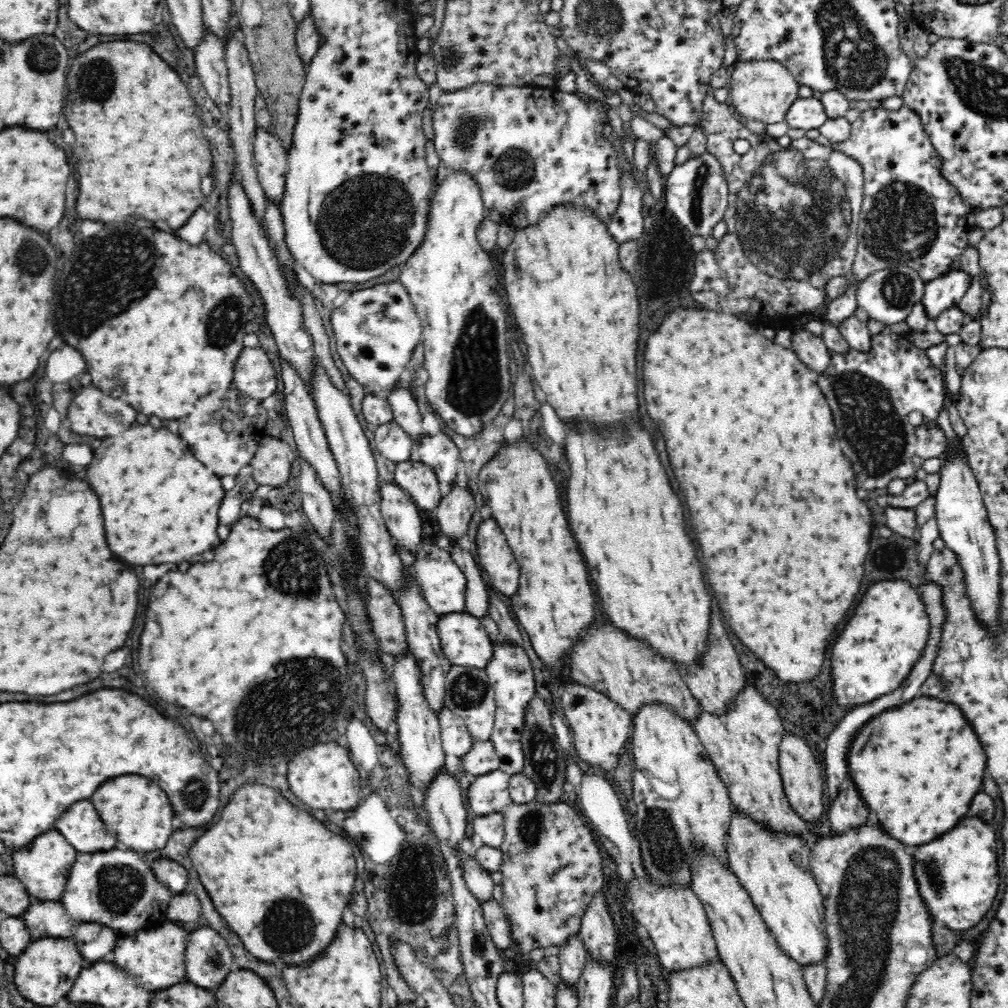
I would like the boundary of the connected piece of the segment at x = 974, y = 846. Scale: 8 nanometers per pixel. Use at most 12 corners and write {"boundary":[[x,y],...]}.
{"boundary":[[980,818],[914,852],[930,914],[968,930],[998,894],[996,834]]}

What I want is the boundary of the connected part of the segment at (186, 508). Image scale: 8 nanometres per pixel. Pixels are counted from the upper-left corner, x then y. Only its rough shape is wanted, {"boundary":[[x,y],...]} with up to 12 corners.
{"boundary":[[136,424],[88,466],[106,538],[140,566],[220,544],[224,488]]}

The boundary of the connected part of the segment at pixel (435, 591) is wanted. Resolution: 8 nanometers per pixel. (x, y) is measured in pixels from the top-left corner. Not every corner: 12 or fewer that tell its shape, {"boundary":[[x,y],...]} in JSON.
{"boundary":[[424,538],[414,577],[438,615],[465,611],[467,580],[451,554]]}

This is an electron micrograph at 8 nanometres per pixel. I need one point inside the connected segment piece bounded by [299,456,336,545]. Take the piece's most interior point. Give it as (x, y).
(317, 503)

